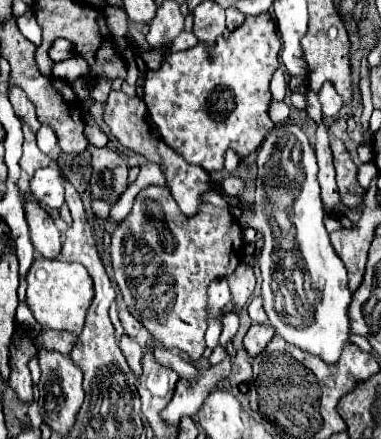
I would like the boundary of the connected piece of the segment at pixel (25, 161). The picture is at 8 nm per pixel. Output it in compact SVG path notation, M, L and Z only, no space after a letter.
M22 124L22 130L24 130L24 154L19 160L19 165L31 179L38 168L46 168L50 164L50 158L36 148L36 136L30 128L26 128L26 124Z

